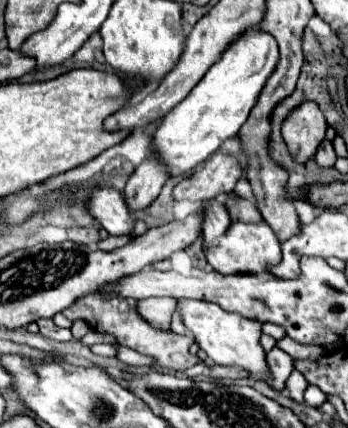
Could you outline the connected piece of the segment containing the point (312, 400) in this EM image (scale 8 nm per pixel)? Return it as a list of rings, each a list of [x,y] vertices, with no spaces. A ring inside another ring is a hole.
[[[308,385],[308,387],[306,387],[306,393],[304,393],[304,399],[306,399],[306,403],[308,403],[308,405],[316,407],[318,403],[324,403],[324,401],[326,401],[326,395],[324,395],[318,387]]]

